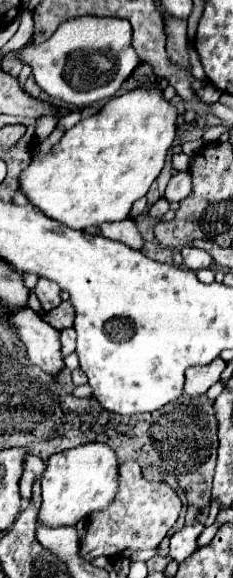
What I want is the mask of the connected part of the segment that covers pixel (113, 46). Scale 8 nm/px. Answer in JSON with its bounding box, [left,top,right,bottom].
[22,16,140,108]

